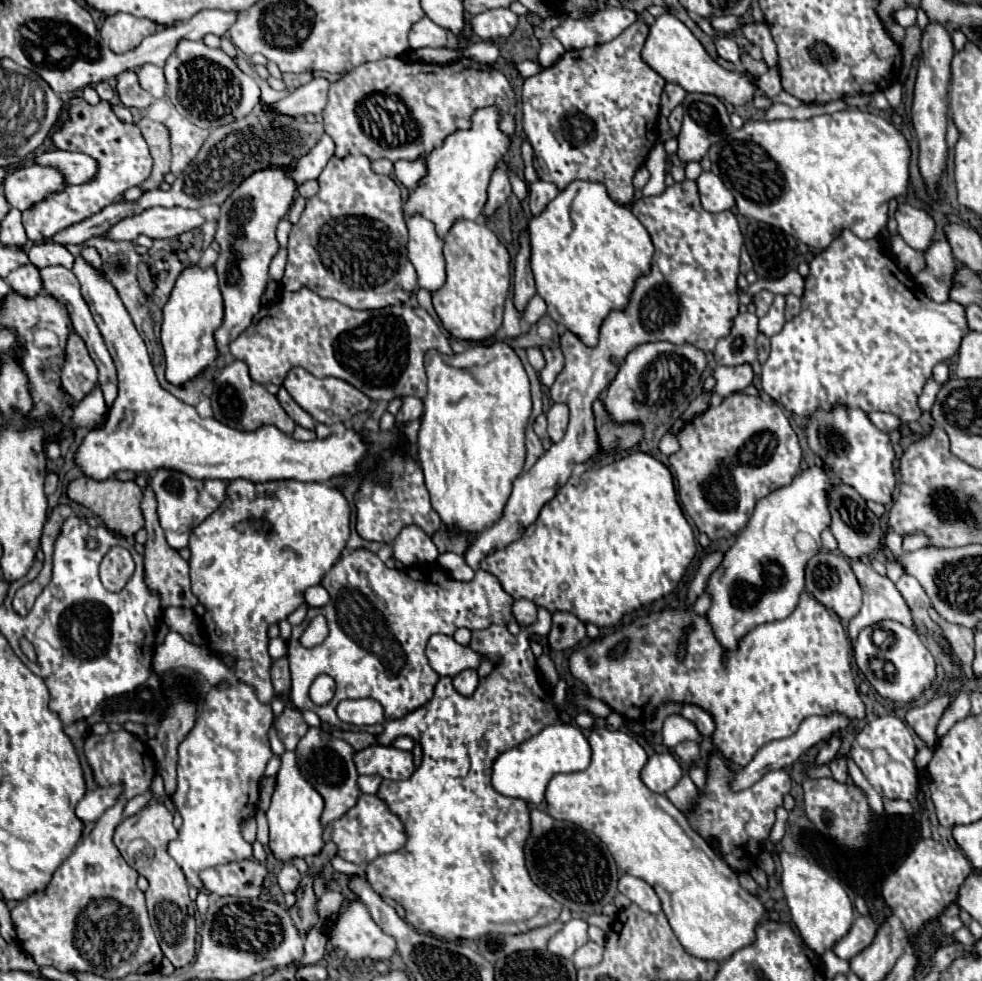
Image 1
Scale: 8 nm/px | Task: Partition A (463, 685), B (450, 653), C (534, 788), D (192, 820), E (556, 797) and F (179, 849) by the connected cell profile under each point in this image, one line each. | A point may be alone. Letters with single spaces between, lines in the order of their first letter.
A
B
C
D F
E

